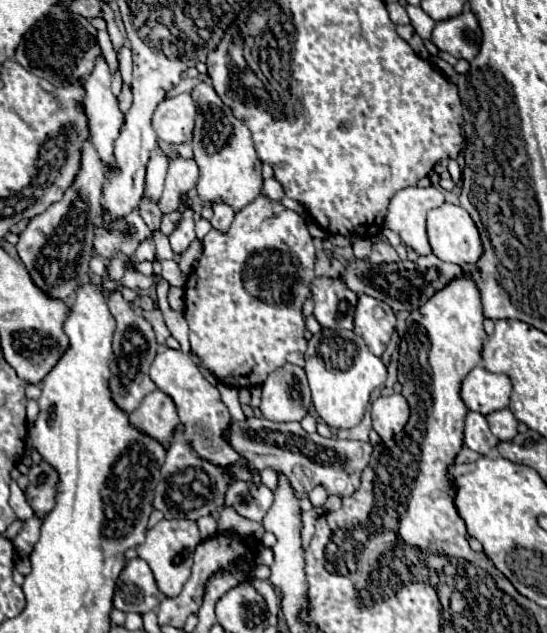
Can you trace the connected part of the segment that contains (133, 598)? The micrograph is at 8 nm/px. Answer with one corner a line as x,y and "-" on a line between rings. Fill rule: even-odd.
141,558
127,560
115,584
113,606
123,612
145,614
149,610
157,610
161,600
163,594
159,592
157,584
153,584
149,564

